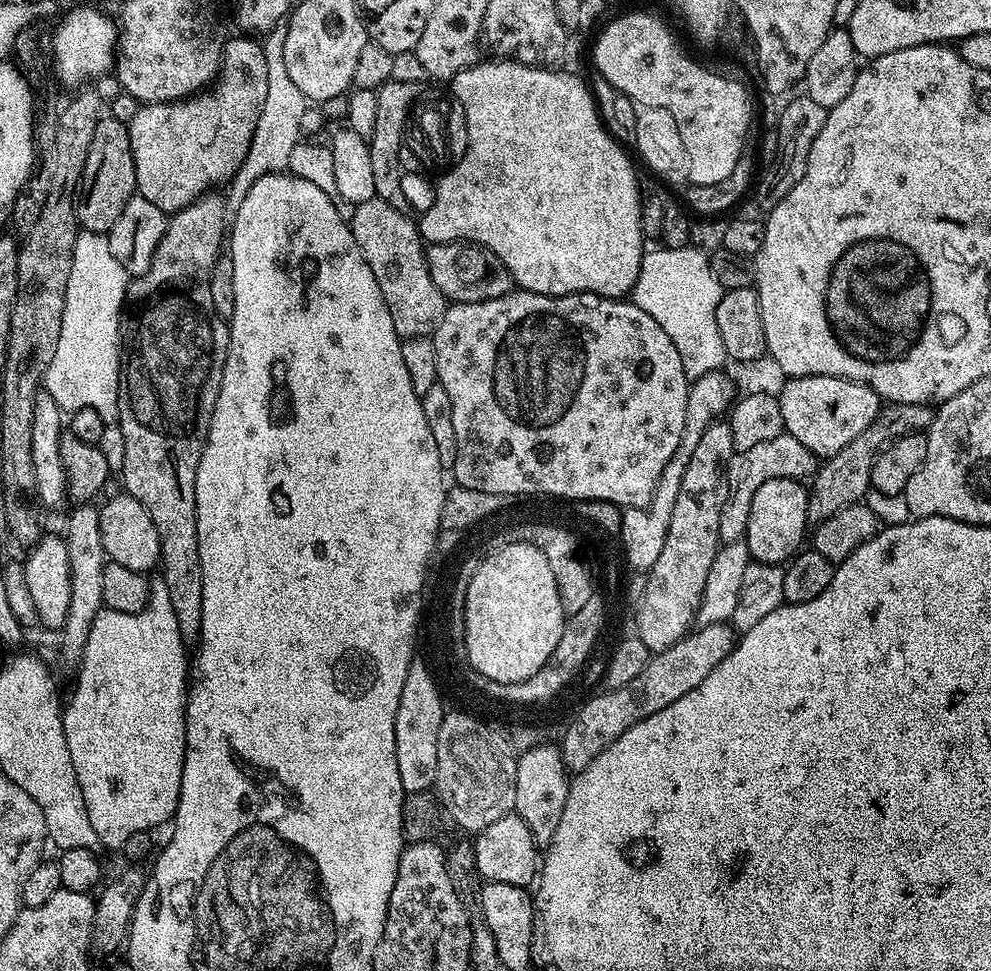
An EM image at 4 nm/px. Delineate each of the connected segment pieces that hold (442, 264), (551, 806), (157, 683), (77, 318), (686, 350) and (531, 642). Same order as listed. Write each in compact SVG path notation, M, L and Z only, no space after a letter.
M455 240L449 244L428 244L426 255L430 278L434 278L434 286L442 290L445 301L458 304L486 302L490 298L502 298L513 291L514 281L502 258L480 244L463 240Z
M545 742L521 752L516 762L516 807L515 815L520 816L526 826L537 849L547 849L554 838L554 830L558 830L558 822L562 819L562 810L566 810L566 798L570 773L564 766L564 759L559 747L555 743Z
M156 582L151 585L152 597L148 600L146 607L140 612L134 614L122 614L118 610L113 608L103 607L100 613L94 618L94 622L90 626L90 634L86 638L86 646L82 655L79 657L78 663L80 663L80 673L76 676L76 689L72 692L72 697L67 697L66 707L63 709L64 713L64 733L66 734L66 746L70 750L70 762L74 762L74 774L78 778L78 786L82 790L82 798L86 802L86 814L90 814L90 822L94 826L94 831L97 832L101 845L106 849L114 848L114 850L120 850L123 844L126 842L130 834L135 834L139 831L152 832L156 830L159 824L167 825L169 821L176 815L176 807L178 806L178 798L180 797L180 787L182 786L182 770L184 769L184 706L188 703L188 685L190 683L190 656L186 651L186 645L182 634L178 628L178 618L174 616L174 606L170 606L170 594L166 590L166 586L162 582Z
M81 231L74 242L70 282L62 314L58 350L44 375L43 391L58 402L61 410L93 408L106 422L120 415L120 322L126 307L128 271L110 254L107 235Z
M656 246L653 250L645 251L642 258L642 266L638 270L638 282L631 290L631 303L637 304L666 334L670 334L670 342L674 342L678 349L678 355L682 357L682 370L686 370L689 381L702 378L706 374L721 369L725 362L722 337L718 334L718 302L725 294L721 288L718 278L714 278L709 253L699 252L695 246L687 248L665 248Z
M526 542L505 544L498 551L489 552L475 571L462 605L465 608L463 655L468 658L467 667L486 679L500 683L520 683L538 673L546 665L550 654L554 654L566 619L558 594L558 582L554 582L554 570L550 570L546 554L542 554L538 546L530 546Z

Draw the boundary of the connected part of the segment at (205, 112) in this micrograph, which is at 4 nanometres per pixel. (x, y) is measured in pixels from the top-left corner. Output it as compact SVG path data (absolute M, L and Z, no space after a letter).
M248 34L237 35L233 40L232 37L225 39L220 70L207 90L186 100L171 100L169 104L141 104L133 120L127 123L130 150L134 154L136 191L166 214L181 212L200 196L219 189L216 188L219 184L227 185L250 150L258 114L262 114L262 102L266 102L266 54L259 39Z

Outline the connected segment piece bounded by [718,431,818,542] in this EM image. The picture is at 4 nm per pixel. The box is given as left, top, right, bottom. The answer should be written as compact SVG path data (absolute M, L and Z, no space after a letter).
M781 432L778 438L770 438L770 442L758 442L751 450L742 450L733 455L726 466L728 474L728 500L722 506L722 519L718 521L718 534L721 541L743 540L746 522L750 518L750 502L754 502L754 493L762 482L770 482L770 478L790 478L803 481L811 477L818 467L818 457L798 438L788 432Z

